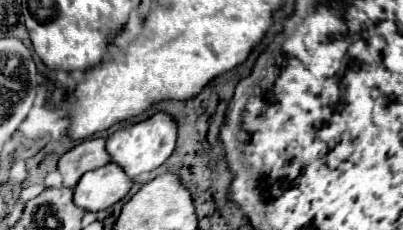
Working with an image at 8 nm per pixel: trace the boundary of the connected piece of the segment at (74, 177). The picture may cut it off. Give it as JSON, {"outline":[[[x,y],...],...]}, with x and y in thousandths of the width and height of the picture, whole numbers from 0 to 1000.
{"outline":[[[223,600],[223,609],[203,609],[174,661],[159,670],[144,696],[144,748],[154,757],[154,809],[184,817],[194,783],[203,774],[203,757],[268,713],[273,678],[258,626],[263,626],[258,600]]]}

